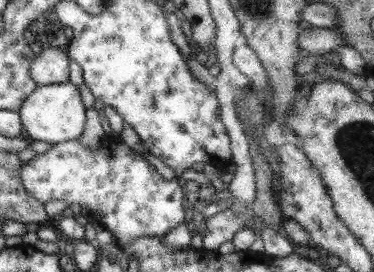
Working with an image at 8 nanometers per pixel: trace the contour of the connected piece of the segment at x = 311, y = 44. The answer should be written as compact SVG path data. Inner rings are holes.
M312 26L299 31L297 43L309 54L330 53L345 44L340 31Z

